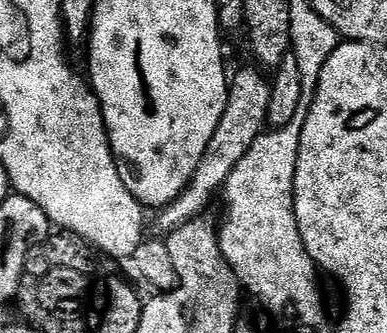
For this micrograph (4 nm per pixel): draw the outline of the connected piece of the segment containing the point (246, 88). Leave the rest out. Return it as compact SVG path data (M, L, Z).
M256 67L245 68L242 72L232 73L229 81L229 97L223 110L223 118L219 118L219 126L195 170L192 180L182 189L180 196L174 198L164 208L156 213L157 228L161 234L174 232L187 222L198 219L201 212L209 204L213 195L222 191L223 185L236 166L245 156L257 137L266 131L269 119L269 89L270 81L260 76L262 73Z

